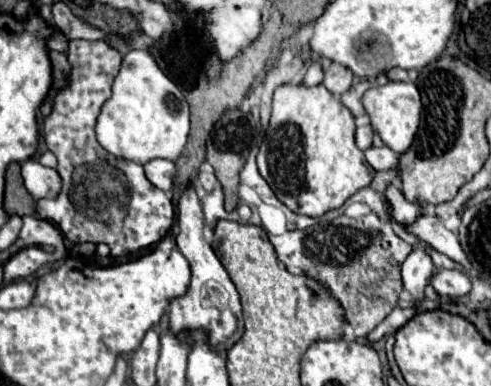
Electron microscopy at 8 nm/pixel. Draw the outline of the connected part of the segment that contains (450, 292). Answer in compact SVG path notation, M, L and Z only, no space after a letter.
M439 269L431 277L431 285L441 297L451 297L451 299L463 297L471 291L469 277L457 269Z

